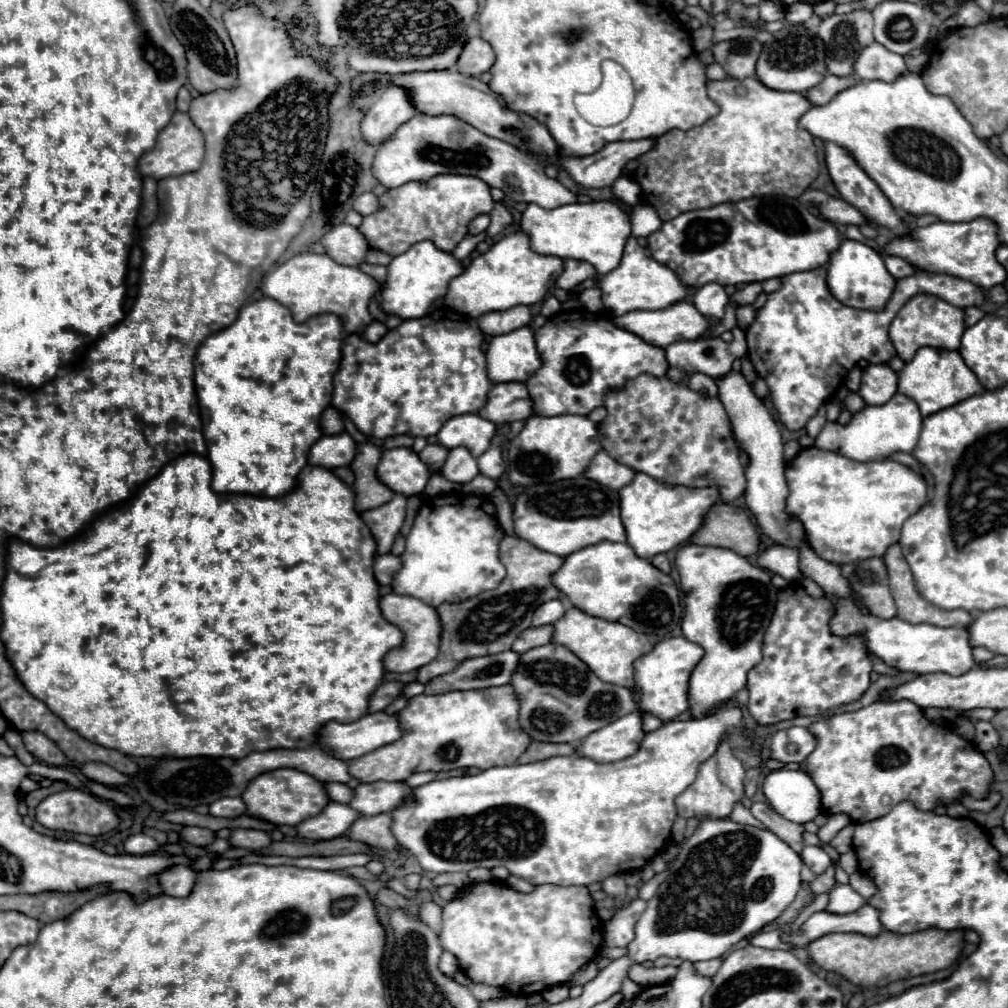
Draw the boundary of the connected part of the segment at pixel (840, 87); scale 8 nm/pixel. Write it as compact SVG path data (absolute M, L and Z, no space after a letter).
M829 73L829 75L825 75L825 79L817 85L817 87L813 87L813 89L809 89L805 95L815 103L815 105L827 105L837 93L841 93L841 91L845 91L845 89L849 89L849 87L853 87L853 85L857 85L859 81L855 79L855 75L833 75L833 73Z

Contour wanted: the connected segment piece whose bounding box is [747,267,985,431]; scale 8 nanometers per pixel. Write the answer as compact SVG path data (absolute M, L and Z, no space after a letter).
M827 269L791 273L781 279L781 289L771 293L767 303L757 311L755 323L747 329L749 359L755 371L767 381L781 423L789 431L801 431L817 409L827 403L843 385L847 373L859 363L887 365L895 355L889 339L889 325L899 309L915 295L929 293L955 307L967 309L985 303L985 291L965 279L917 271L917 275L899 279L885 311L861 311L839 303L827 289Z

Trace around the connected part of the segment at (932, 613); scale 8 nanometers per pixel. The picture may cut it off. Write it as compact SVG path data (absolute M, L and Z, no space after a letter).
M899 545L889 547L883 561L889 571L889 587L897 603L899 619L905 619L909 623L931 623L939 627L969 627L975 621L967 611L937 611L937 607L925 601L917 591L913 573Z

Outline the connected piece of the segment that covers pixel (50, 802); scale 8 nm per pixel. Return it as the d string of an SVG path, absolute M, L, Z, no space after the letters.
M67 789L45 797L35 809L35 819L43 827L53 831L71 831L85 835L105 835L119 827L119 817L111 805L99 801L89 791L79 791L79 789Z

